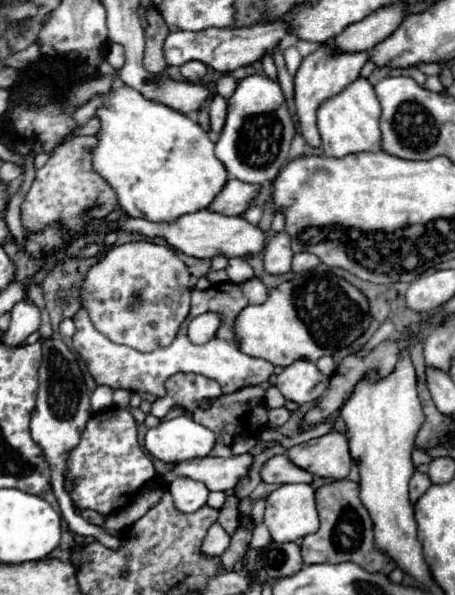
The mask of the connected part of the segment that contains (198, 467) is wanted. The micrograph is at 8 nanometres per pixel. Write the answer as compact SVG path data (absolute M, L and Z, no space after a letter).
M237 455L231 459L221 457L201 457L175 463L169 471L161 473L159 479L163 483L171 483L179 477L189 477L195 481L203 481L209 491L227 491L239 483L241 477L247 475L251 465L251 455Z

